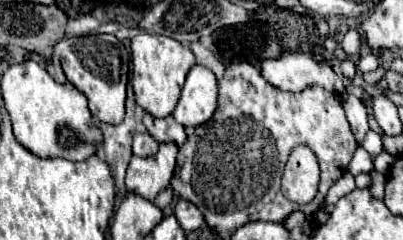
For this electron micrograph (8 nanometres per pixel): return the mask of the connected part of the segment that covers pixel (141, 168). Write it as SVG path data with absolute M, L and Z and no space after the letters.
M162 143L156 157L132 157L126 171L126 189L128 193L140 195L148 201L170 185L172 169L176 165L176 145Z

